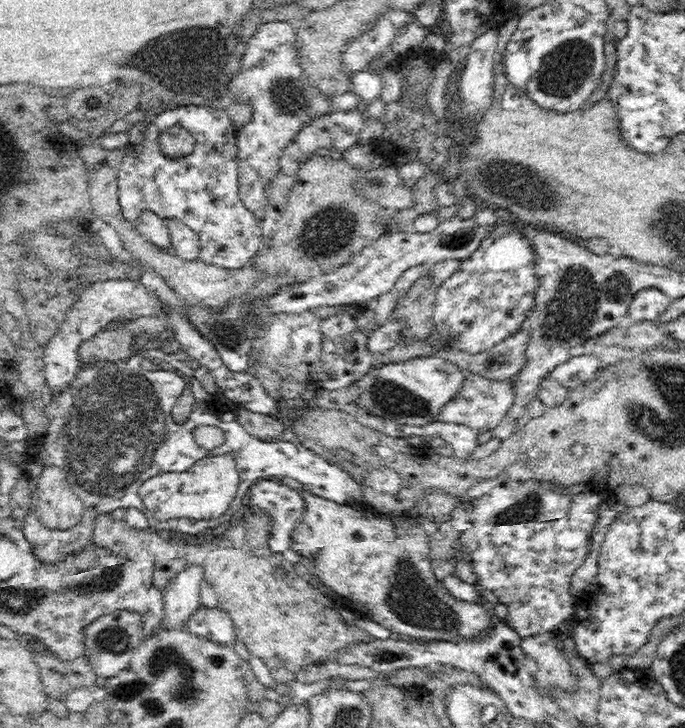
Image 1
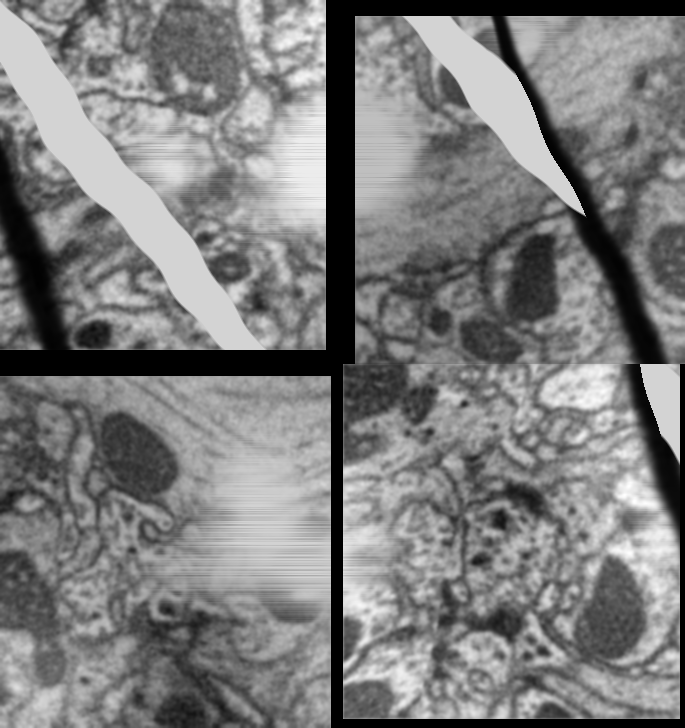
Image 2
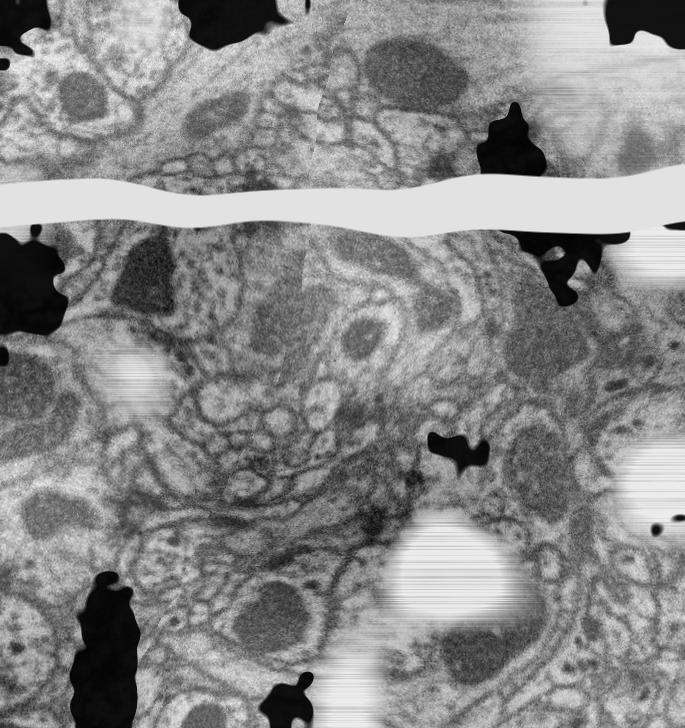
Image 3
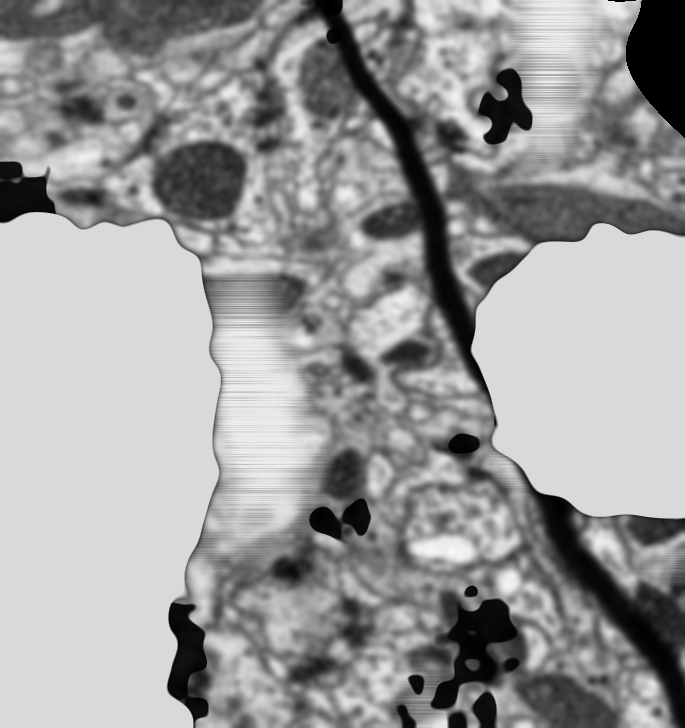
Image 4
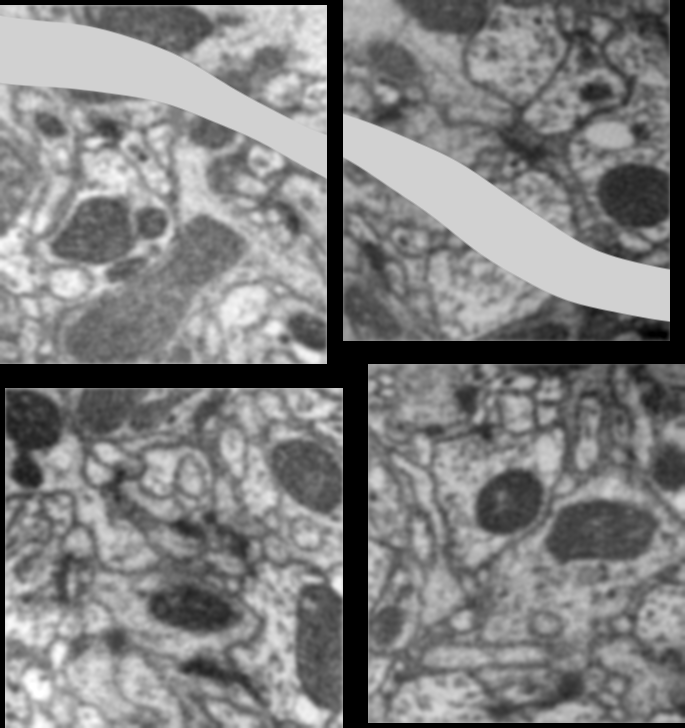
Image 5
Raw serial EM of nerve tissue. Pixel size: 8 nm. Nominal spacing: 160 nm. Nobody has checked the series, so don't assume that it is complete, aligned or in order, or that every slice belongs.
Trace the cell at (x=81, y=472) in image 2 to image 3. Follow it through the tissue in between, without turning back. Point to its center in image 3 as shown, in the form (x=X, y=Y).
(x=365, y=134)

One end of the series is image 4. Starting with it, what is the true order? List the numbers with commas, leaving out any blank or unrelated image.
4, 1, 2, 3, 5

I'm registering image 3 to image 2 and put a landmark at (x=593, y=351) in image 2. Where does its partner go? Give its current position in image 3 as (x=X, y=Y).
(x=236, y=318)

